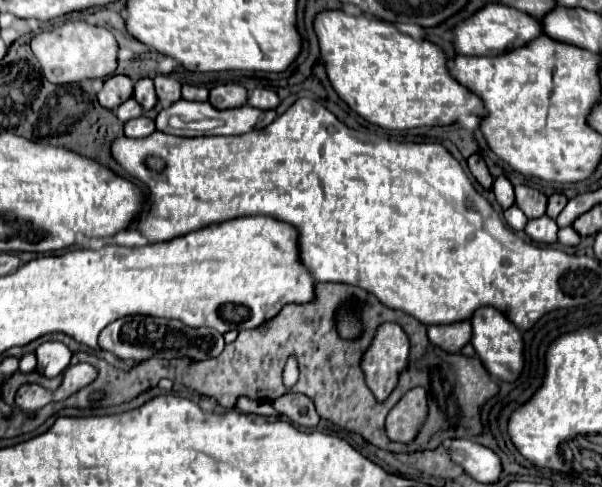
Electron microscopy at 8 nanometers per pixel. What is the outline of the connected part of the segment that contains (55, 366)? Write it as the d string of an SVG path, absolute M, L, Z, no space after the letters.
M43 342L35 354L37 354L39 370L47 378L61 374L69 366L69 360L73 356L63 342Z

